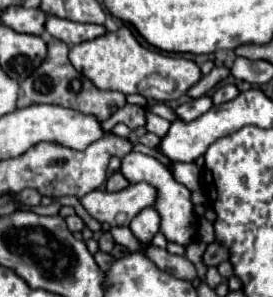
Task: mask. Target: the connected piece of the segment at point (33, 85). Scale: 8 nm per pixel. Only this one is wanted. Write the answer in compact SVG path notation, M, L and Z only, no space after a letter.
M59 39L49 41L47 59L41 63L39 69L35 69L35 73L31 77L27 77L21 83L17 107L29 107L29 105L35 105L35 103L51 103L51 105L77 109L85 115L95 115L95 119L99 119L99 121L109 119L117 109L121 109L125 105L125 95L119 93L119 91L101 91L101 89L97 89L91 81L87 81L69 63L67 53L69 53L69 47L63 41L59 41Z

